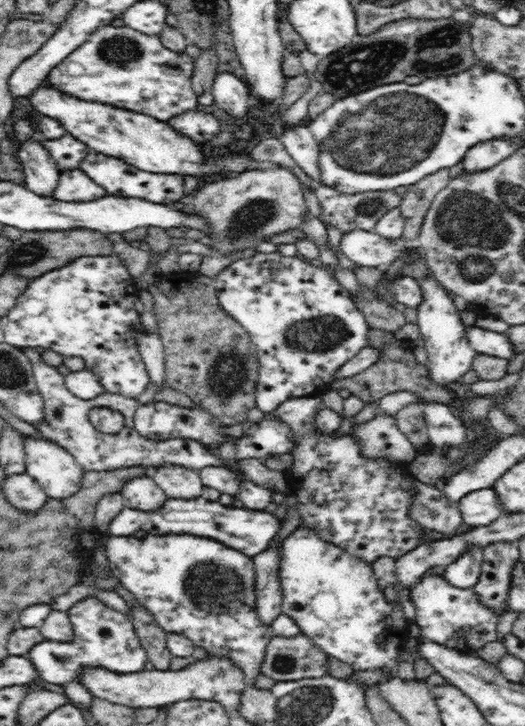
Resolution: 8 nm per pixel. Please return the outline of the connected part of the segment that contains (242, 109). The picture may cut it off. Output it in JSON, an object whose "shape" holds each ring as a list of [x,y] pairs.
{"shape":[[[218,73],[211,89],[214,103],[234,118],[244,118],[253,99],[248,86],[237,75]]]}

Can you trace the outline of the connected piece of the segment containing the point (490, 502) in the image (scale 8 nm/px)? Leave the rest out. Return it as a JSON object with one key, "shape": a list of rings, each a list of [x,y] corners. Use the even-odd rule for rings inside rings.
{"shape":[[[480,488],[466,493],[457,503],[463,521],[471,528],[492,524],[503,508],[499,507],[498,497],[491,488]]]}

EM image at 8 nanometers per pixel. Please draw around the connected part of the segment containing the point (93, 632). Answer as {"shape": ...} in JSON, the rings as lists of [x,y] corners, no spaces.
{"shape":[[[84,598],[78,604],[74,604],[67,612],[73,625],[72,641],[52,641],[44,640],[35,644],[25,656],[32,661],[33,667],[38,672],[39,679],[50,684],[60,685],[61,687],[72,683],[80,682],[81,673],[87,667],[104,668],[110,672],[120,675],[141,672],[147,662],[147,652],[141,645],[140,639],[134,630],[130,617],[112,608],[109,608],[98,598]]]}

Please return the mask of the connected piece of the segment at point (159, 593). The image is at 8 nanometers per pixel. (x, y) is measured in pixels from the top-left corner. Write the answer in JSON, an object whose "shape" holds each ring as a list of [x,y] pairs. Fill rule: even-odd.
{"shape":[[[146,534],[142,538],[136,538],[134,536],[108,536],[102,540],[104,545],[104,555],[108,559],[108,565],[110,565],[110,574],[114,575],[122,584],[122,592],[129,594],[133,599],[137,600],[140,605],[144,606],[156,620],[158,626],[161,626],[168,633],[176,633],[184,635],[189,638],[195,646],[198,648],[204,648],[208,652],[209,656],[217,656],[218,658],[227,658],[230,662],[236,665],[236,667],[244,671],[244,681],[246,681],[246,687],[252,687],[255,684],[256,678],[261,674],[262,662],[264,662],[264,652],[266,652],[266,646],[274,632],[271,630],[272,625],[264,624],[260,621],[256,609],[256,593],[255,593],[255,567],[252,558],[244,555],[242,552],[229,548],[224,544],[218,543],[216,540],[210,540],[210,538],[200,538],[200,536],[190,536],[190,534],[162,534],[162,536],[155,536],[154,534]]]}

